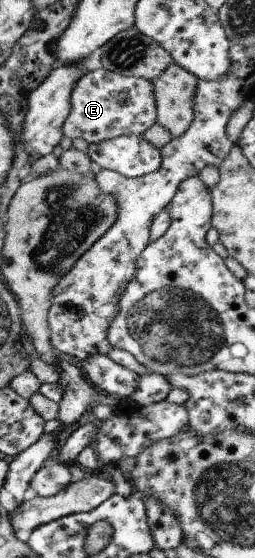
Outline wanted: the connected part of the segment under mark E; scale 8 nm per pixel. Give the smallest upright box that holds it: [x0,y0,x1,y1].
[61,68,156,143]

